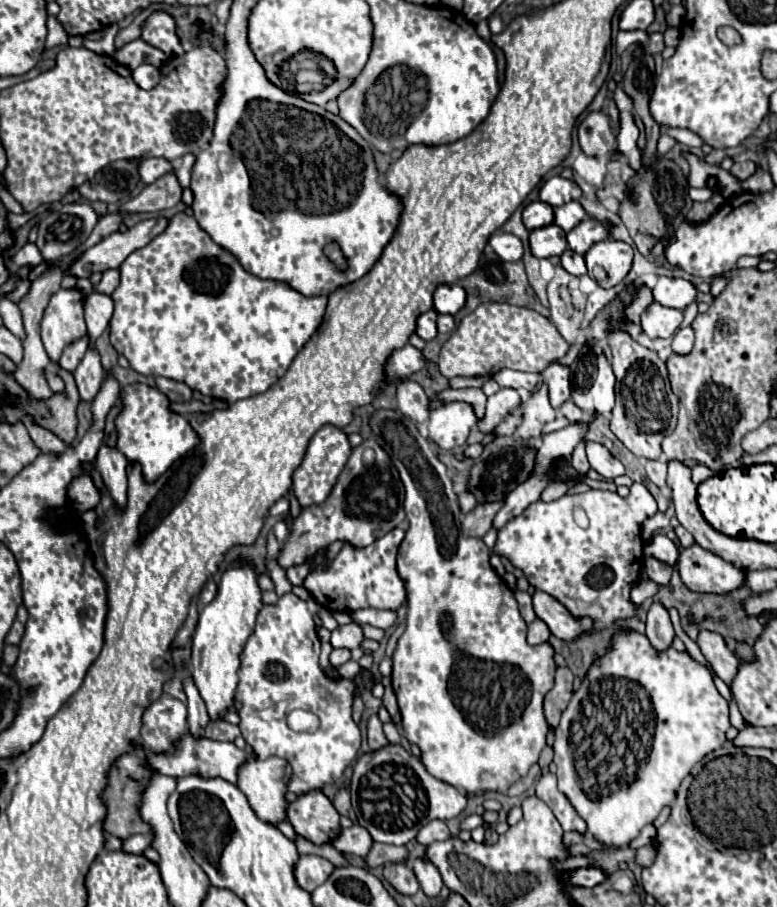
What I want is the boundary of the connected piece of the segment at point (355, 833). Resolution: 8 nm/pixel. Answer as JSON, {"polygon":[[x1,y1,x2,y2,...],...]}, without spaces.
{"polygon":[[353,825,351,829,343,829,333,841,333,847,337,847,341,853,353,853,353,855,369,855,373,847,373,839,369,837,369,831,361,825]]}

